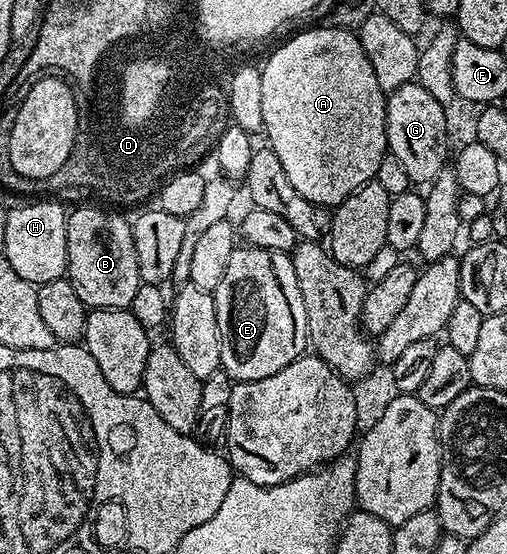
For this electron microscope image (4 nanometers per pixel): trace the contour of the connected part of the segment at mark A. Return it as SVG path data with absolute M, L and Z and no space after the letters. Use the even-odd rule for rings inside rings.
M313 25L310 31L301 31L293 35L282 47L277 47L269 55L269 60L261 67L263 77L263 135L266 135L268 146L272 147L275 157L283 164L283 173L287 173L287 181L299 189L299 193L308 203L319 207L336 209L351 193L355 193L367 182L376 180L379 161L387 154L385 142L385 101L386 92L381 90L375 77L375 69L371 69L371 61L363 53L363 45L353 31L344 31L342 27L332 25Z

